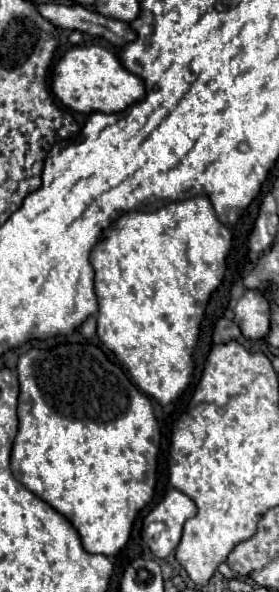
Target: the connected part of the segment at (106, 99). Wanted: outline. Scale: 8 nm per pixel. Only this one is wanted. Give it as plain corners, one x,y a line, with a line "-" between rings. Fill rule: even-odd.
100,45
68,49
52,69
50,87
66,107
78,113
124,111
128,105
136,103
146,93
142,79
128,73
122,67
120,59

